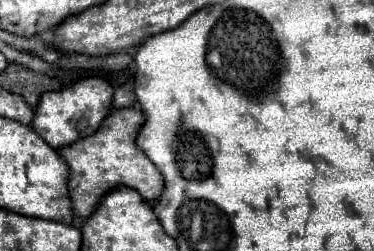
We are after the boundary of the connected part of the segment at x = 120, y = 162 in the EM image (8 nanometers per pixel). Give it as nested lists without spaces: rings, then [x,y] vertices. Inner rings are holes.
[[[121,108],[113,110],[101,124],[101,128],[83,140],[77,140],[75,144],[59,150],[65,162],[71,168],[69,174],[69,188],[71,188],[71,202],[73,202],[73,212],[79,218],[89,218],[95,208],[99,206],[103,194],[109,190],[115,190],[119,186],[129,186],[135,188],[145,200],[157,202],[165,180],[159,168],[147,158],[145,152],[139,150],[135,144],[135,138],[145,124],[145,114],[137,108]]]

